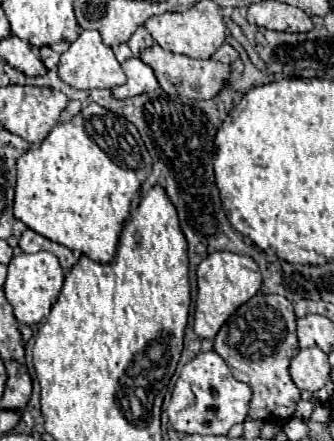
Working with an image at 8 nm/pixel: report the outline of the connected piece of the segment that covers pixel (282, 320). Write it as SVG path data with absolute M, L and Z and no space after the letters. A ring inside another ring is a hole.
M257 293L243 303L219 329L215 337L215 351L225 359L233 377L245 381L253 389L251 409L247 419L291 419L299 397L299 389L289 377L289 363L299 351L295 335L293 303L281 295Z

